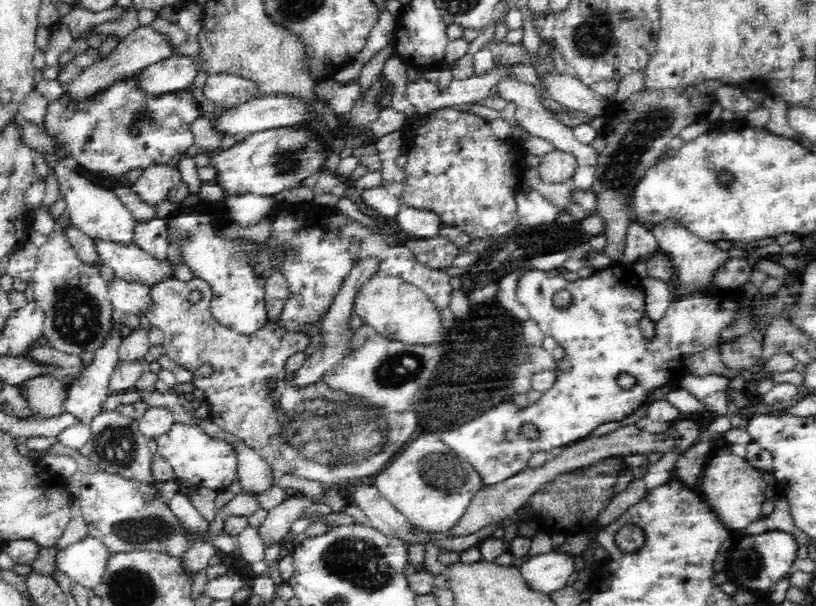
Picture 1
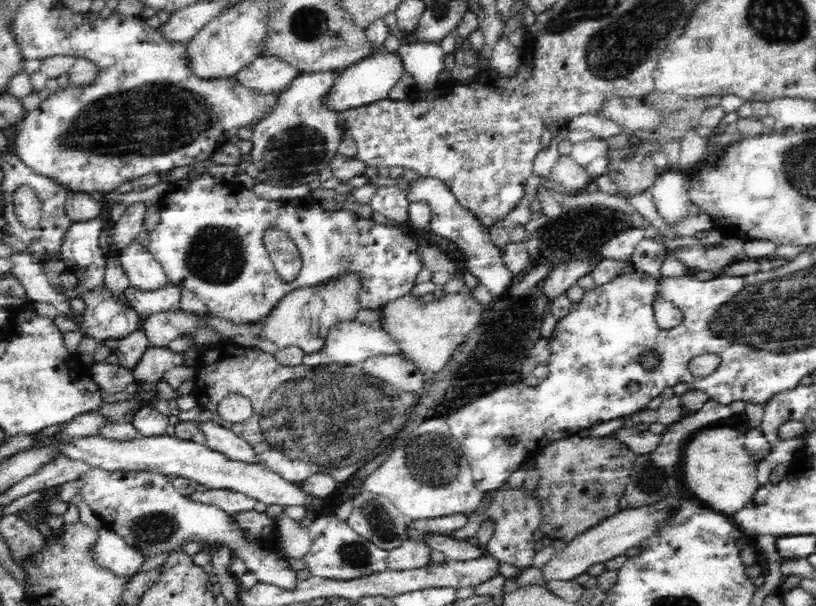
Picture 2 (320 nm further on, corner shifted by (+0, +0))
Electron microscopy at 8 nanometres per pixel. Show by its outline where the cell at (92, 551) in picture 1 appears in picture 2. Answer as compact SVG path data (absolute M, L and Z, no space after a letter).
M101 527L96 531L98 538L94 542L92 556L100 567L116 575L131 577L146 562L147 558L143 554L137 552L136 548L132 548L124 538L112 530Z

